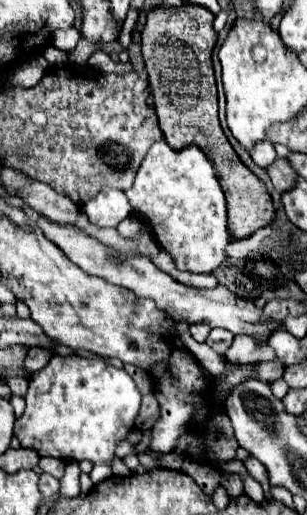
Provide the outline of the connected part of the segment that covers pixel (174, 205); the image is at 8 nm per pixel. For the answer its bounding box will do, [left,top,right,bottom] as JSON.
[126,139,232,273]

